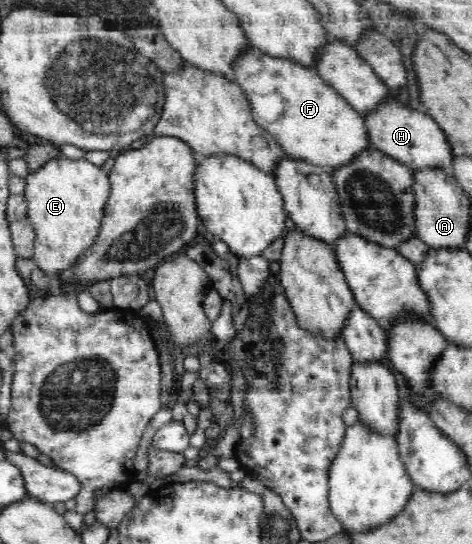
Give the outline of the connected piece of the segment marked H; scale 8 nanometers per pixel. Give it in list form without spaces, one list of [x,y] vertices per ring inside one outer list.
[[[397,94],[389,97],[387,101],[381,101],[381,105],[378,105],[373,113],[366,114],[364,119],[371,147],[381,150],[412,170],[425,166],[452,170],[455,155],[452,153],[442,129],[438,127],[433,117],[417,113],[409,105],[405,105]]]

